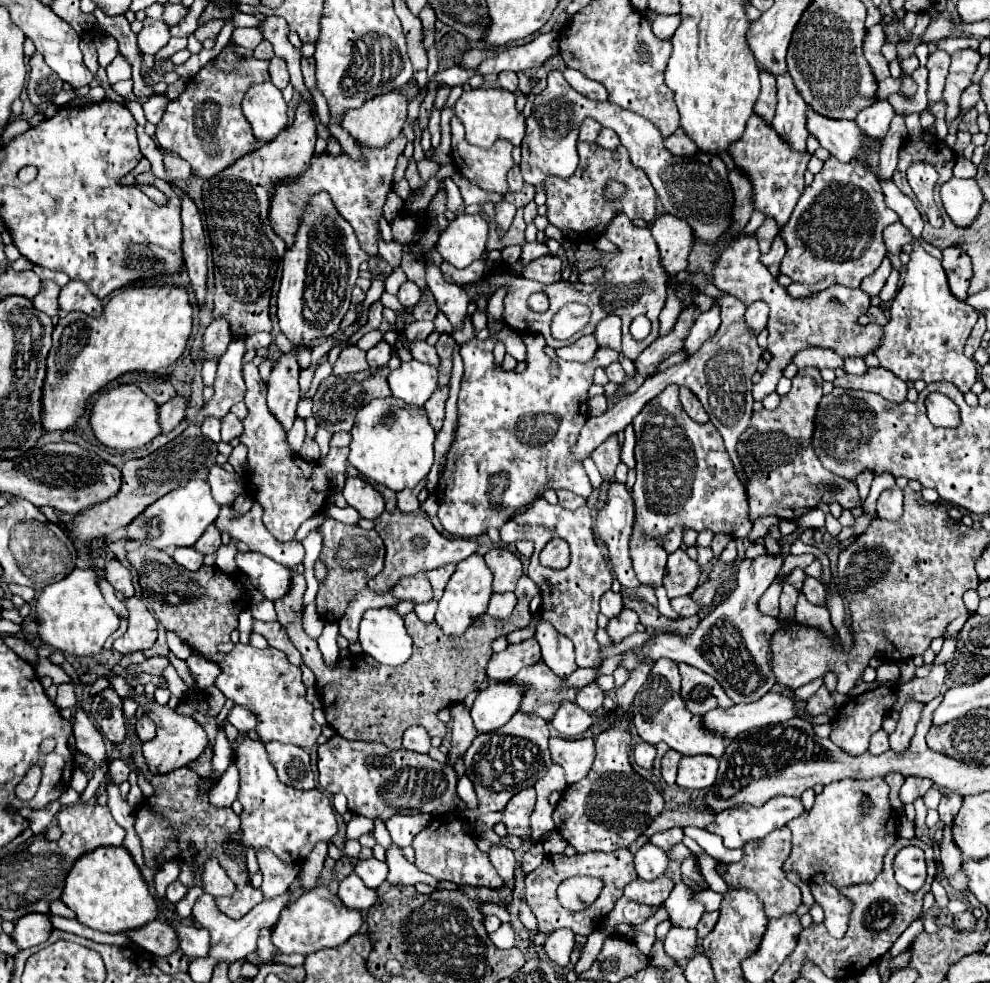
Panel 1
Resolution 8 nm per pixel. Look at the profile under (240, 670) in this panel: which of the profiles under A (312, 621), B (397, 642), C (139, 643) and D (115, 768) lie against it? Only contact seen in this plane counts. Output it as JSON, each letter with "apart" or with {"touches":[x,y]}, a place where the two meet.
{"A":"apart","B":"apart","C":"apart","D":"apart"}

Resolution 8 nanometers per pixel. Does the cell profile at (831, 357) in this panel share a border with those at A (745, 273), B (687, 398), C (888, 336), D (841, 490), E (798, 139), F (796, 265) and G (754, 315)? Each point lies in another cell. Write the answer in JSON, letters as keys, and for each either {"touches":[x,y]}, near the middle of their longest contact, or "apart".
{"A":{"touches":[817,346]},"B":"apart","C":"apart","D":{"touches":[811,366]},"E":"apart","F":"apart","G":"apart"}

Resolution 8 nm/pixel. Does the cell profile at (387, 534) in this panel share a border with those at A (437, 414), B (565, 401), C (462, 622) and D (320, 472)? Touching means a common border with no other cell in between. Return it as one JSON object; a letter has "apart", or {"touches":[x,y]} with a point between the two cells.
{"A":"apart","B":{"touches":[465,536]},"C":{"touches":[466,558]},"D":"apart"}

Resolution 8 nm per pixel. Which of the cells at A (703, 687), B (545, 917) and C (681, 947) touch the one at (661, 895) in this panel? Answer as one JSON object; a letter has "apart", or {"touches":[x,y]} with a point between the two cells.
{"A":"apart","B":{"touches":[629,883]},"C":"apart"}

